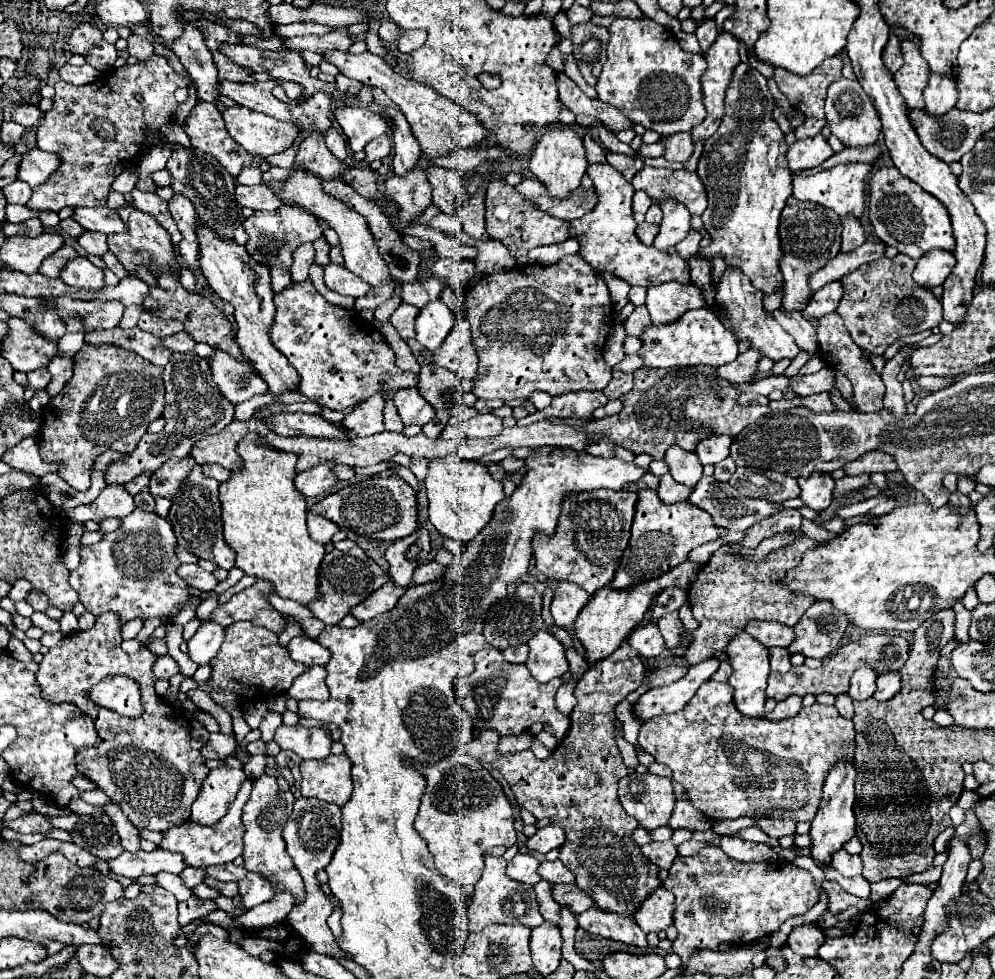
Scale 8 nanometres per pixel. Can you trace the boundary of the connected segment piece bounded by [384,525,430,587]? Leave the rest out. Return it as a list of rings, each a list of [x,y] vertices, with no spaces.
[[[418,525],[416,531],[408,537],[394,541],[386,549],[386,561],[390,563],[390,579],[400,587],[408,587],[412,583],[412,573],[416,563],[422,565],[430,553],[430,537],[428,531]]]

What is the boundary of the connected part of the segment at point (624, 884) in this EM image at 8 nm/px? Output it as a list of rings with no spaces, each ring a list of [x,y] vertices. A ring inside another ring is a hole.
[[[628,639],[610,657],[592,665],[588,669],[588,673],[576,685],[574,695],[576,695],[578,703],[570,713],[570,729],[568,729],[566,737],[560,741],[558,749],[546,761],[537,759],[530,749],[510,755],[510,757],[502,757],[496,751],[496,745],[500,741],[500,735],[496,731],[482,731],[478,739],[474,739],[466,747],[462,747],[462,751],[466,755],[470,755],[478,761],[490,763],[494,769],[498,769],[502,773],[502,777],[508,781],[508,785],[516,797],[516,803],[522,809],[528,809],[536,817],[536,827],[560,825],[566,831],[566,843],[560,847],[558,859],[576,875],[576,885],[594,899],[594,905],[598,909],[618,913],[628,919],[634,919],[634,913],[638,911],[642,901],[648,899],[650,891],[656,891],[662,885],[662,881],[658,879],[660,869],[654,863],[650,863],[642,855],[640,847],[632,841],[632,833],[638,827],[638,821],[622,809],[618,793],[616,793],[620,779],[624,775],[630,775],[634,769],[624,765],[624,761],[620,757],[620,749],[616,745],[618,731],[616,731],[614,707],[620,701],[624,701],[628,697],[628,693],[632,693],[634,689],[638,689],[642,685],[644,673],[646,673],[644,663],[642,663],[638,651],[628,645]]]

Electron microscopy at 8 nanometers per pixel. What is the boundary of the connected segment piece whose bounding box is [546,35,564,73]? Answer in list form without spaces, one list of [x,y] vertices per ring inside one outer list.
[[[558,35],[554,47],[550,49],[550,53],[548,53],[548,57],[546,57],[546,63],[548,63],[556,73],[562,73],[562,71],[564,71],[564,65],[562,65],[562,53],[560,53],[560,47],[558,47],[560,41],[562,41],[562,37]]]

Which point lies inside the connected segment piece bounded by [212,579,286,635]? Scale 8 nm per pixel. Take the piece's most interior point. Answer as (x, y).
(251, 604)

